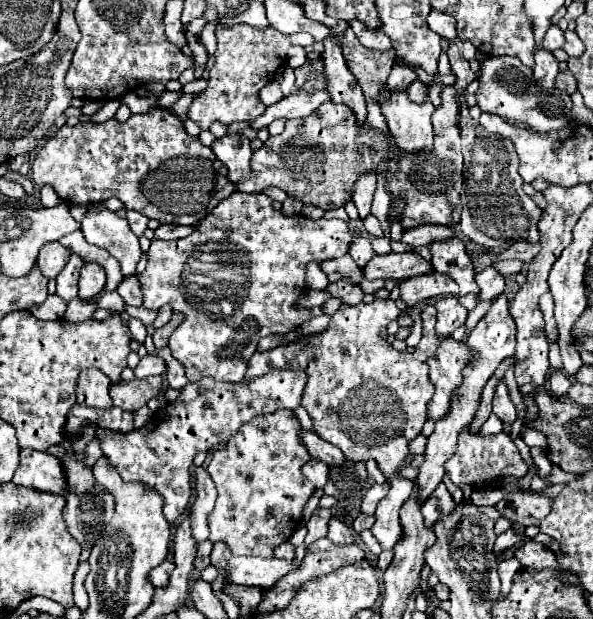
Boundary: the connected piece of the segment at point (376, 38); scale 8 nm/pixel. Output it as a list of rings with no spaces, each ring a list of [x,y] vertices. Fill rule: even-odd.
[[[352,20],[349,26],[351,26],[361,44],[369,50],[380,50],[383,52],[384,50],[393,49],[390,39],[382,32],[372,31],[358,20]]]

